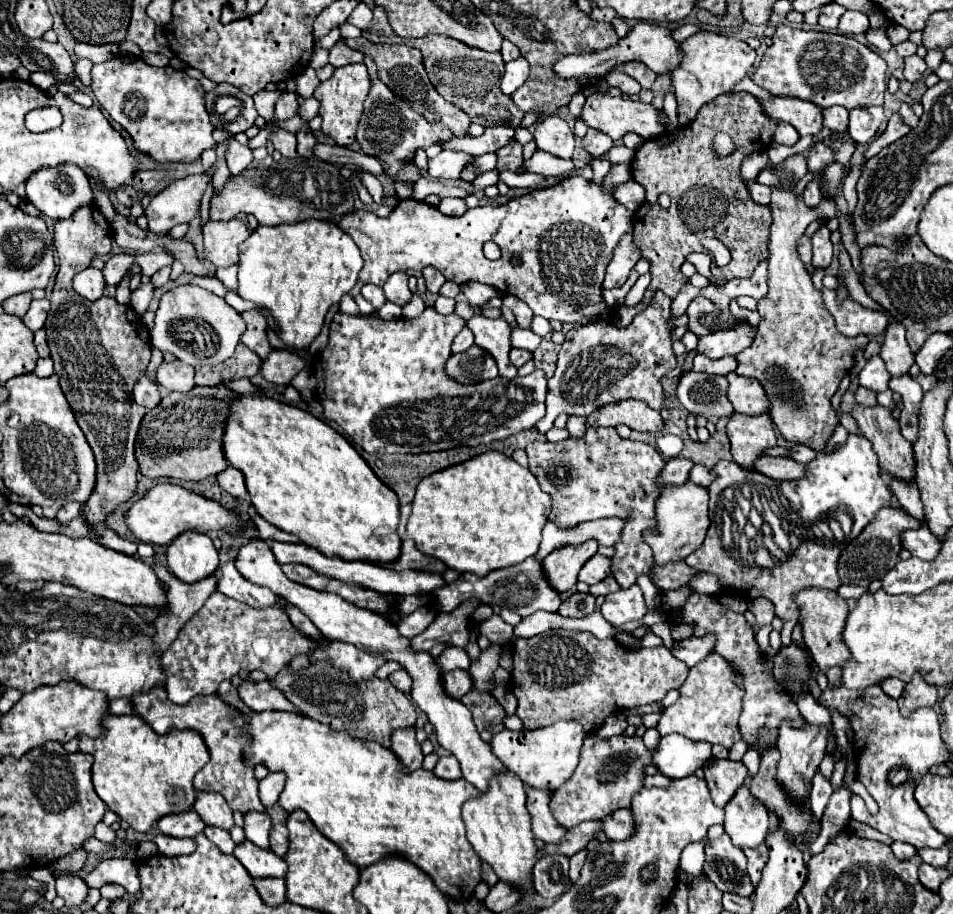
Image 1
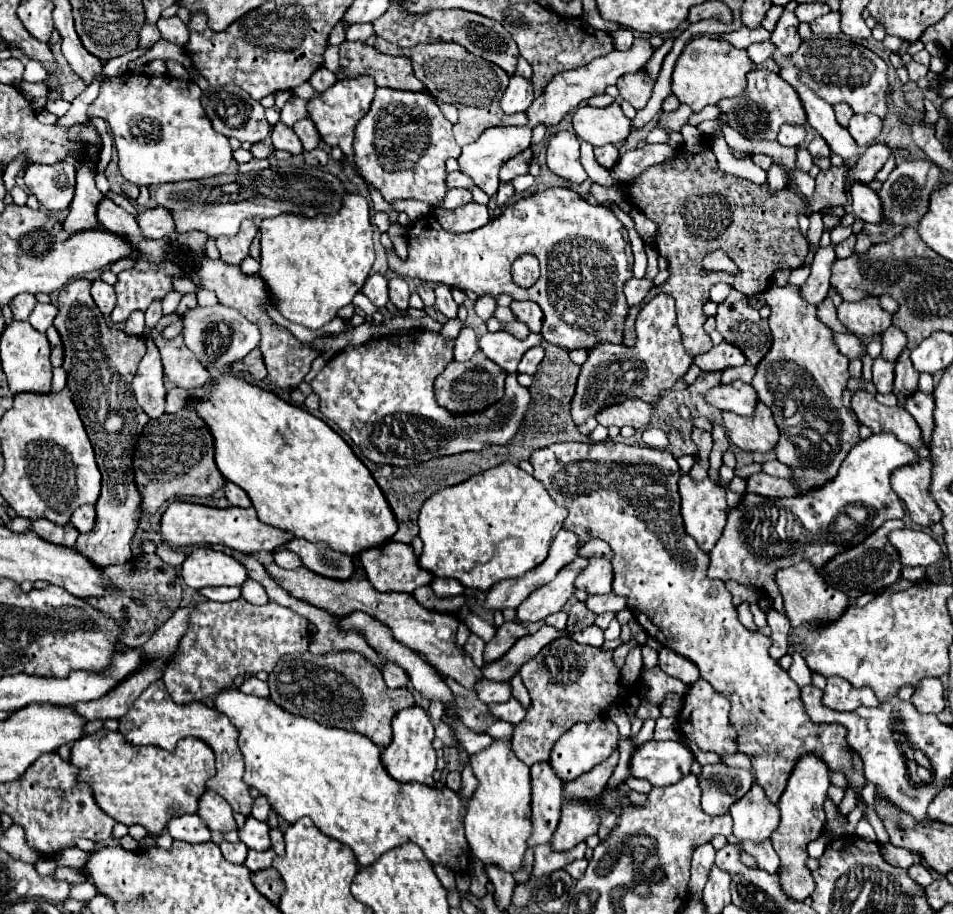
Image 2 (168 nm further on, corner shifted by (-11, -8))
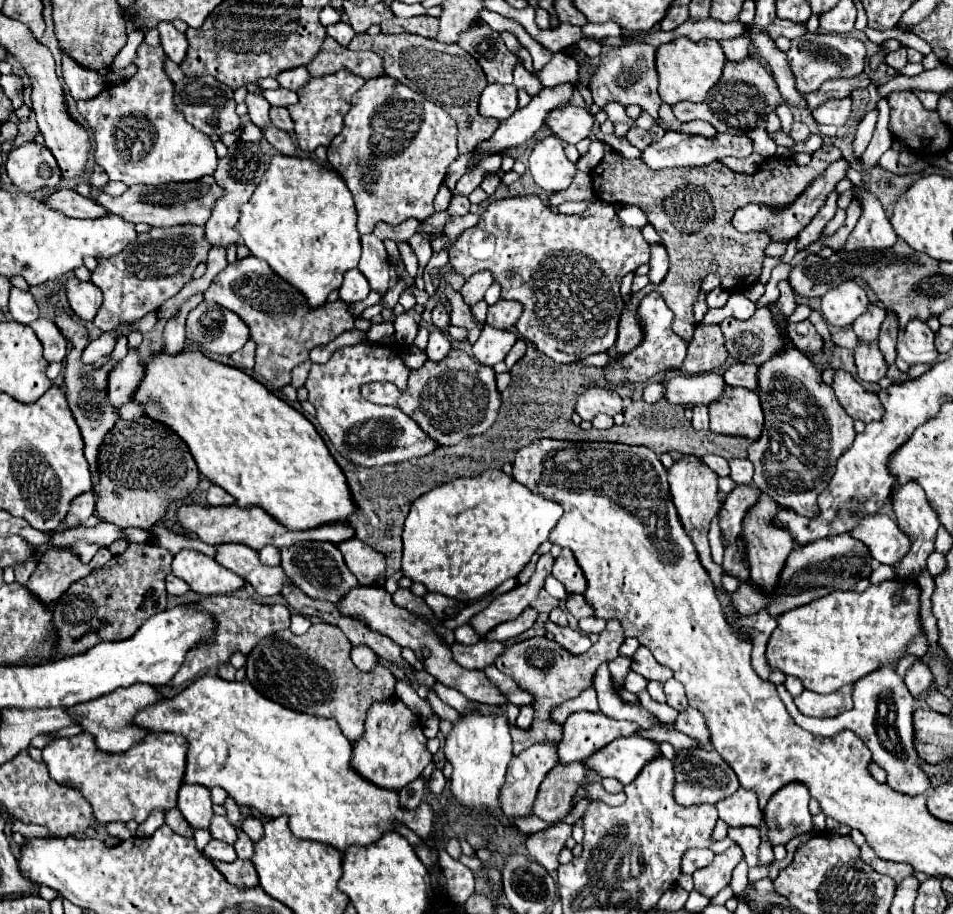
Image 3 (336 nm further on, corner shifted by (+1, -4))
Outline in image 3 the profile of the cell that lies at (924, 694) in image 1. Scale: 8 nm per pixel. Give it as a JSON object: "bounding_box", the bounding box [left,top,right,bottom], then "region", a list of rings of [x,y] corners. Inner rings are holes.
{"bounding_box":[905,659,933,697],"region":[[[921,659],[915,661],[913,667],[909,667],[905,673],[905,685],[913,697],[921,697],[923,693],[927,693],[931,683],[933,683],[933,675],[931,675],[927,663],[923,663]]]}

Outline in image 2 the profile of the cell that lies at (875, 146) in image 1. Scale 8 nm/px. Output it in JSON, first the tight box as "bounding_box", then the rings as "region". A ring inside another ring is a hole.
{"bounding_box":[847,143,891,183],"region":[[[875,143],[865,149],[865,153],[857,159],[855,167],[849,171],[847,181],[861,181],[861,183],[871,183],[875,173],[887,163],[891,157],[891,147],[887,143]]]}

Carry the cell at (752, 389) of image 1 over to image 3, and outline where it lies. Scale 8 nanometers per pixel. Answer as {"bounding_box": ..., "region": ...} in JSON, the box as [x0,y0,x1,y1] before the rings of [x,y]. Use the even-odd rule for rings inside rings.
{"bounding_box":[663,373,725,405],"region":[[[703,373],[703,375],[677,375],[677,377],[663,377],[663,397],[667,403],[681,403],[681,405],[695,405],[703,403],[709,405],[711,401],[723,395],[725,381],[717,373]]]}

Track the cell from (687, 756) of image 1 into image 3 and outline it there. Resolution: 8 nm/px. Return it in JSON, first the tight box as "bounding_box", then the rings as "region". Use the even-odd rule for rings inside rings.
{"bounding_box":[583,735,659,785],"region":[[[631,735],[611,741],[603,751],[587,757],[583,763],[601,777],[613,777],[627,785],[639,775],[639,767],[643,767],[647,759],[655,759],[655,755],[659,755],[659,745],[655,741]]]}

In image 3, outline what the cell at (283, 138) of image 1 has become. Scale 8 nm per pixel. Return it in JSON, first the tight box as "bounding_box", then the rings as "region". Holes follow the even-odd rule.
{"bounding_box":[245,93,271,127],"region":[[[247,93],[245,97],[247,109],[249,109],[249,117],[257,127],[263,127],[263,123],[271,123],[271,119],[267,119],[267,111],[269,111],[269,103],[257,95],[257,93]]]}

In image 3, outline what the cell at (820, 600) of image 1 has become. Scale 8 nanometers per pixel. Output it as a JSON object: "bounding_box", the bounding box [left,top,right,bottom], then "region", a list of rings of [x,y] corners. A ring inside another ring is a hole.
{"bounding_box":[741,493,793,589],"region":[[[761,493],[757,503],[745,513],[745,519],[743,519],[743,531],[741,531],[743,537],[741,539],[745,543],[745,555],[747,555],[747,563],[751,569],[751,581],[759,583],[759,587],[763,587],[763,589],[775,587],[777,575],[783,569],[783,563],[793,549],[791,533],[787,529],[775,525],[777,511],[779,511],[779,505]]]}

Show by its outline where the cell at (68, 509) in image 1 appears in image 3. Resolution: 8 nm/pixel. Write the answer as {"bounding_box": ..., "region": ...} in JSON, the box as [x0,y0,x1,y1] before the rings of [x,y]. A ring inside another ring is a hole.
{"bounding_box":[65,491,95,525],"region":[[[87,491],[87,493],[81,493],[79,497],[75,497],[71,501],[71,509],[67,513],[67,519],[65,523],[67,525],[75,525],[79,521],[85,521],[93,515],[95,511],[95,493],[93,491]]]}

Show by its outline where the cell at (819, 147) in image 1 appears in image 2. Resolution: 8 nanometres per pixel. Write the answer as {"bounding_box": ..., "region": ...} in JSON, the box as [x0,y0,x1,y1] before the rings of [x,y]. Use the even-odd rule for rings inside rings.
{"bounding_box":[807,137,831,157],"region":[[[815,137],[807,149],[813,157],[831,157],[831,149],[827,147],[827,143],[823,143],[823,137]]]}

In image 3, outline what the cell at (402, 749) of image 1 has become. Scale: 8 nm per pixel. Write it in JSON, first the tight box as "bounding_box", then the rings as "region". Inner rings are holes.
{"bounding_box":[351,697,433,791],"region":[[[393,697],[387,701],[377,701],[369,707],[365,731],[361,739],[353,743],[351,769],[357,775],[377,787],[399,791],[415,781],[431,761],[433,755],[427,751],[427,739],[421,731],[421,721],[401,699]]]}

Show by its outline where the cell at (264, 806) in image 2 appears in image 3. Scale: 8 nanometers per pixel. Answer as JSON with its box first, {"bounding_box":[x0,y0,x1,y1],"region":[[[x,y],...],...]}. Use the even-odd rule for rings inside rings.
{"bounding_box":[223,799,241,825],"region":[[[229,799],[223,803],[223,807],[225,807],[225,815],[227,815],[227,819],[229,819],[229,823],[233,823],[233,825],[241,825],[241,809],[239,809],[239,805],[237,803],[231,803]]]}

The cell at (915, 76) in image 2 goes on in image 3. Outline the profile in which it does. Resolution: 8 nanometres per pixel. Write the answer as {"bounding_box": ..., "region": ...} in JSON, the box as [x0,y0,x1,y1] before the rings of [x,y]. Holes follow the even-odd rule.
{"bounding_box":[885,47,907,69],"region":[[[905,47],[893,51],[893,53],[887,53],[885,55],[885,63],[893,69],[901,69],[905,63],[907,63],[907,53],[905,53]]]}

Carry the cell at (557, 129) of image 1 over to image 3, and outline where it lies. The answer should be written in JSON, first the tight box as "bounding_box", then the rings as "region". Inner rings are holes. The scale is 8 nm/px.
{"bounding_box":[529,135,577,193],"region":[[[549,135],[531,151],[529,171],[541,189],[557,193],[571,185],[577,167],[565,157],[561,141]]]}

